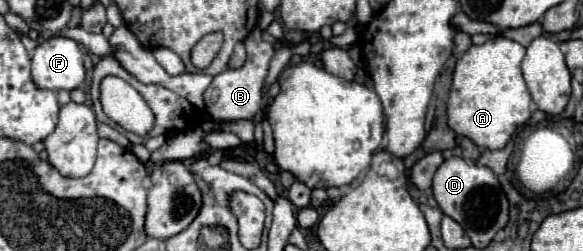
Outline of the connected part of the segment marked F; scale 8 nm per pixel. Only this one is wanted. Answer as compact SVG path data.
M48 38L40 42L32 56L32 80L42 90L76 90L84 82L86 70L80 48L68 38Z

